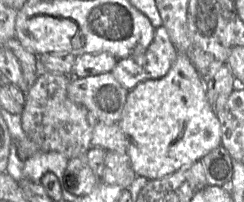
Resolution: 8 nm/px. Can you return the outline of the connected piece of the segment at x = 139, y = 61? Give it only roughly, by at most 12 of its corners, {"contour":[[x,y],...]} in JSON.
{"contour":[[164,26],[111,73],[127,90],[165,76],[178,51]]}

